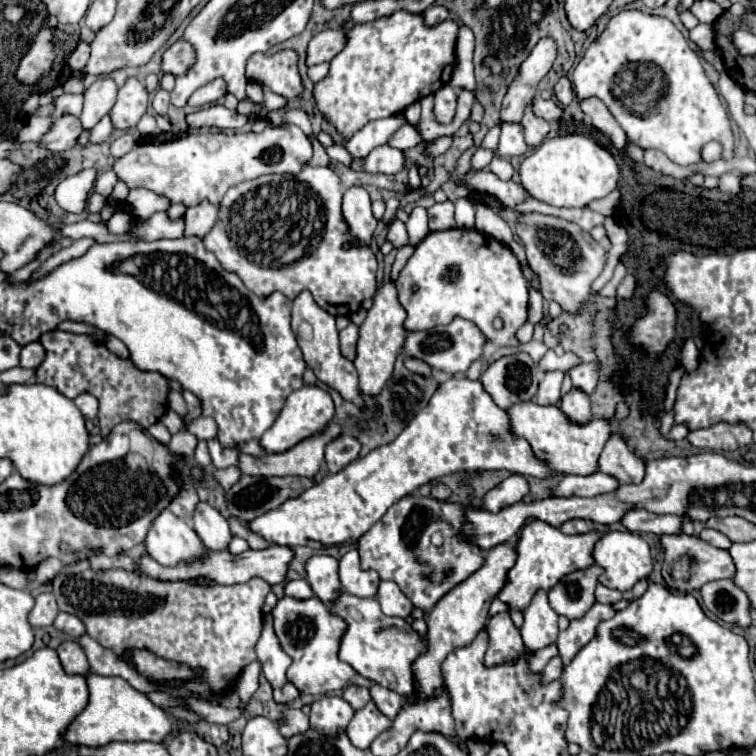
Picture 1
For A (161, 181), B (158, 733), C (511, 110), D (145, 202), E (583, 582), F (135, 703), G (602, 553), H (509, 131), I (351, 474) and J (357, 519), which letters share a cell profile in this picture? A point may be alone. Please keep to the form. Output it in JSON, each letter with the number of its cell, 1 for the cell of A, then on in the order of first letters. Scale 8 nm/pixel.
{"A":1,"B":2,"C":3,"D":4,"E":5,"F":2,"G":6,"H":7,"I":8,"J":8}

